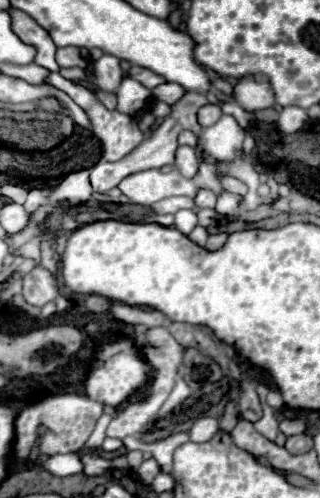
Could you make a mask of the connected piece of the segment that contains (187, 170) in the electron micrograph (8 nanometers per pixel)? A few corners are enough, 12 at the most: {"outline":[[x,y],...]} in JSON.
{"outline":[[180,146],[174,164],[182,176],[194,178],[200,160],[192,146]]}

